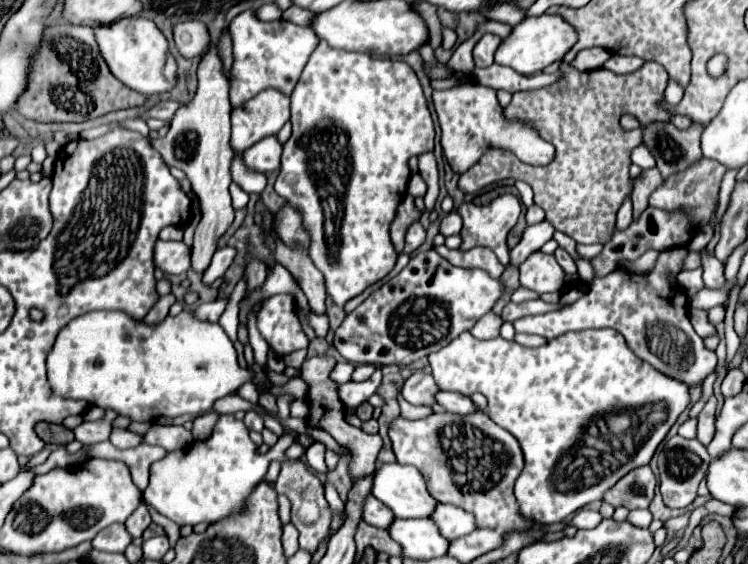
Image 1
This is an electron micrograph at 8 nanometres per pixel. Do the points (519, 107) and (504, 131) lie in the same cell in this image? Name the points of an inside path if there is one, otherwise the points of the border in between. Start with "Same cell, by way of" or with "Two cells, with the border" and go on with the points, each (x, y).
Two cells, with the border (556, 152), (555, 146), (551, 142), (546, 142), (546, 140), (544, 140), (530, 125), (527, 125), (526, 123), (520, 121), (505, 119), (503, 109)

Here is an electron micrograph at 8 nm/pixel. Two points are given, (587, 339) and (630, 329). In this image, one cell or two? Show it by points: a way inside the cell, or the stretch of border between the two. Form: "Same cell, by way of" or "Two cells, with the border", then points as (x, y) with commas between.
Two cells, with the border (548, 341), (555, 340), (558, 336), (563, 336), (568, 332), (611, 328), (620, 332), (626, 339), (626, 344), (628, 344), (638, 358), (664, 373)

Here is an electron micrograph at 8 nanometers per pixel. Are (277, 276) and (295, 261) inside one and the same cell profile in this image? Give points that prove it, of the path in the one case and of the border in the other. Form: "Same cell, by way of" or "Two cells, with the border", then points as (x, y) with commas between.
Two cells, with the border (277, 261), (292, 274), (300, 285), (304, 294), (306, 294), (306, 298), (308, 298), (308, 304), (310, 304), (311, 309)

